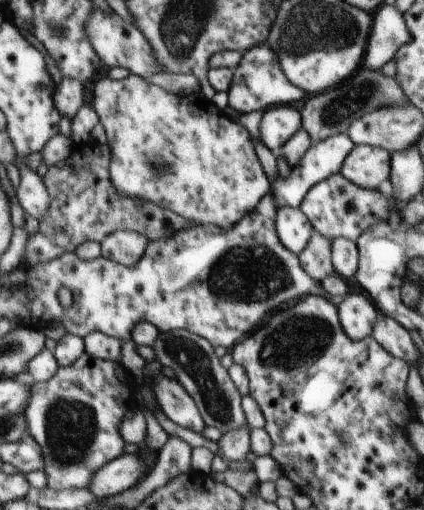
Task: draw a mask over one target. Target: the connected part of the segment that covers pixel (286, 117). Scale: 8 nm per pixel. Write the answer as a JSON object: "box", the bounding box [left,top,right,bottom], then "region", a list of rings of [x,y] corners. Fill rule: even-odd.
{"box":[260,105,302,153],"region":[[[280,105],[265,111],[260,123],[261,142],[273,153],[302,127],[302,115],[296,108]]]}

